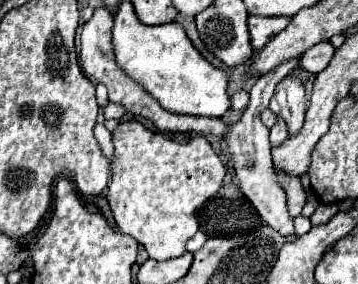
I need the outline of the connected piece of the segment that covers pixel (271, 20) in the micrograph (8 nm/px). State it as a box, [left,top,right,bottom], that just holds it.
[249,17,289,51]

